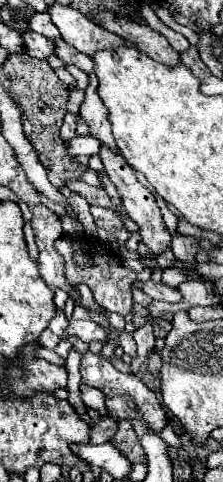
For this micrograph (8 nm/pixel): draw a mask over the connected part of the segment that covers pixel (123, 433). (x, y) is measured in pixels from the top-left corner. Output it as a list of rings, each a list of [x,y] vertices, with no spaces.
[[[127,419],[119,421],[119,429],[115,433],[115,437],[111,439],[111,443],[125,455],[129,457],[131,463],[145,463],[145,451],[135,435],[135,431],[131,429],[131,423]]]

